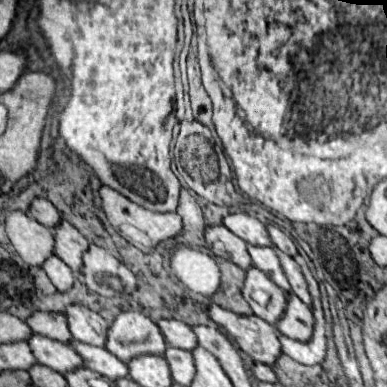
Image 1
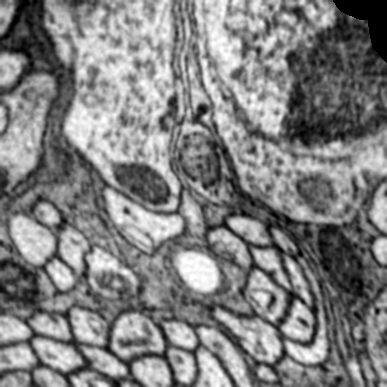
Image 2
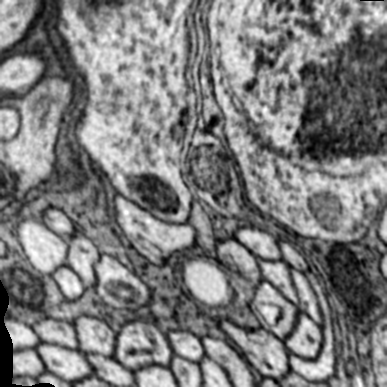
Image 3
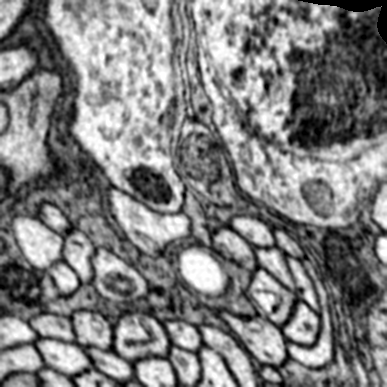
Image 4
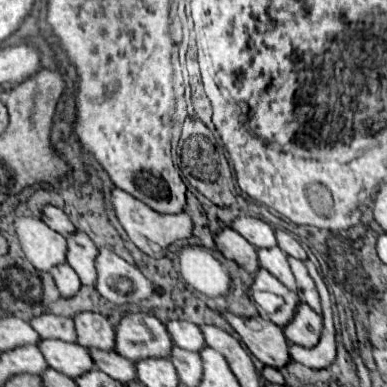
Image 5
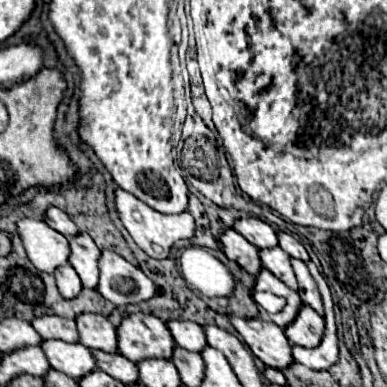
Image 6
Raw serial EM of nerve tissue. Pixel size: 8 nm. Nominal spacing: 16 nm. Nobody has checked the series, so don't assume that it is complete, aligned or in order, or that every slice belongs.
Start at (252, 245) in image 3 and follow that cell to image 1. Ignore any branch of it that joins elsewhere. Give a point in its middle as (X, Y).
(253, 232)

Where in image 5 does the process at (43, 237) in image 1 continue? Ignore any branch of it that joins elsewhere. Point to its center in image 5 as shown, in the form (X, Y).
(43, 248)

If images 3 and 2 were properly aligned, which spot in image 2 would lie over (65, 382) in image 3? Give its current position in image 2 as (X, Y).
(62, 375)

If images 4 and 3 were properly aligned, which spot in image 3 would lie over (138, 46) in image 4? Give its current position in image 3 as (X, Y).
(152, 55)

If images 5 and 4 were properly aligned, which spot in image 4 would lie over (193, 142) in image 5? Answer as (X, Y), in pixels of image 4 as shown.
(193, 142)

